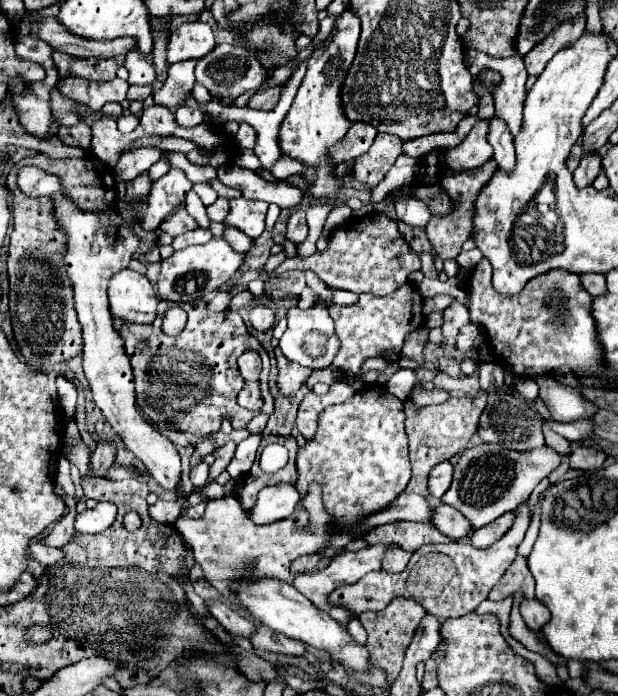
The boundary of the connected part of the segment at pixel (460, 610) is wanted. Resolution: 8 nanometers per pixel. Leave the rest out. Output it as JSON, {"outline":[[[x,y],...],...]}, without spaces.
{"outline":[[[527,502],[521,504],[517,508],[517,514],[515,514],[515,522],[511,526],[511,532],[507,532],[499,542],[495,542],[491,548],[487,550],[473,550],[473,546],[469,542],[451,542],[451,544],[427,544],[423,548],[419,548],[417,552],[413,552],[411,560],[409,560],[409,566],[413,566],[423,554],[429,554],[429,552],[441,552],[441,554],[447,554],[453,562],[455,562],[455,568],[457,568],[457,574],[451,578],[451,582],[445,586],[445,590],[437,596],[437,598],[425,598],[425,600],[419,600],[423,604],[423,608],[429,612],[429,614],[435,614],[439,618],[439,622],[445,622],[447,618],[455,618],[455,616],[463,616],[471,610],[475,610],[479,606],[479,602],[483,602],[489,594],[489,590],[499,582],[499,578],[505,574],[505,568],[509,568],[509,564],[515,560],[517,556],[517,546],[521,544],[525,532],[529,528],[529,506]]]}

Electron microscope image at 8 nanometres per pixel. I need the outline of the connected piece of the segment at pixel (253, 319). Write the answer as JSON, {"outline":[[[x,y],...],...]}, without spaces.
{"outline":[[[257,304],[249,310],[249,322],[255,330],[267,332],[275,324],[275,312],[263,304]]]}

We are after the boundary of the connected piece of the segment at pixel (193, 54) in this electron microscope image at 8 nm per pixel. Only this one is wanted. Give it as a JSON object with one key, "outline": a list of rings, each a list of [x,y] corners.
{"outline":[[[199,20],[183,22],[177,30],[169,34],[167,62],[175,64],[191,58],[203,58],[213,48],[215,48],[215,38],[209,24],[203,24]]]}

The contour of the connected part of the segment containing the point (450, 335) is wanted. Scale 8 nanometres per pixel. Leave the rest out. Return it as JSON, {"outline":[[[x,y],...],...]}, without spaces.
{"outline":[[[455,300],[455,302],[445,310],[445,324],[443,324],[443,336],[445,336],[445,340],[443,340],[443,350],[445,350],[447,356],[453,354],[459,328],[461,328],[463,324],[467,324],[467,322],[469,322],[469,310]]]}

